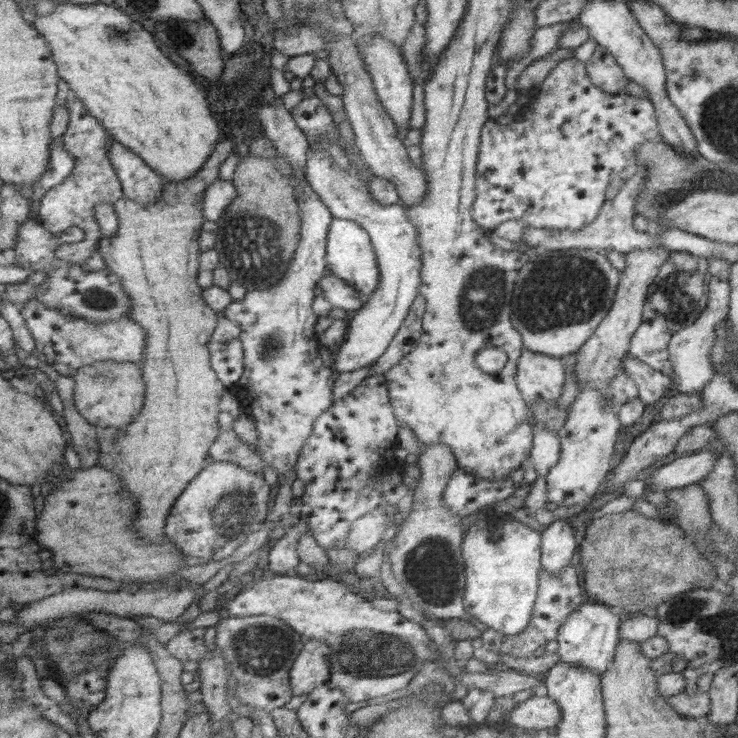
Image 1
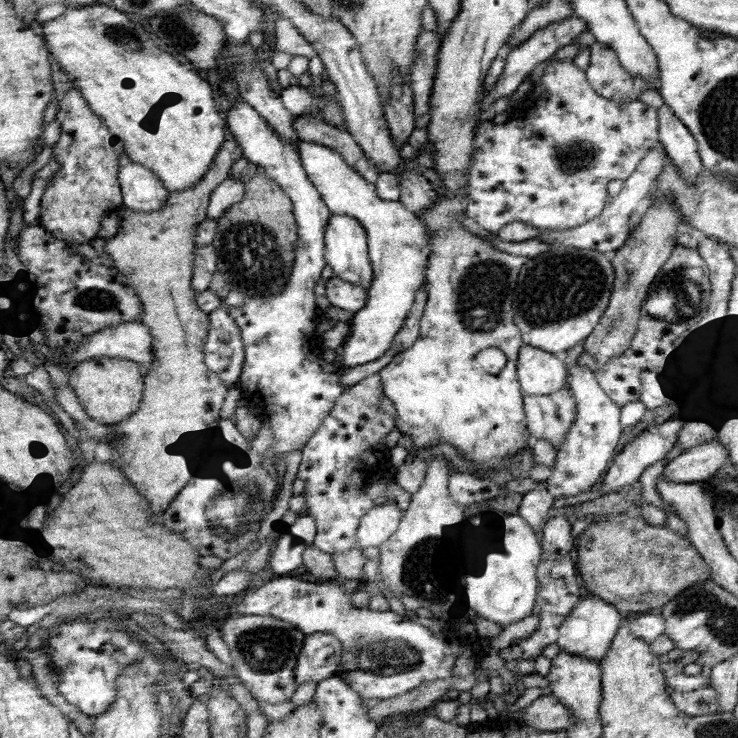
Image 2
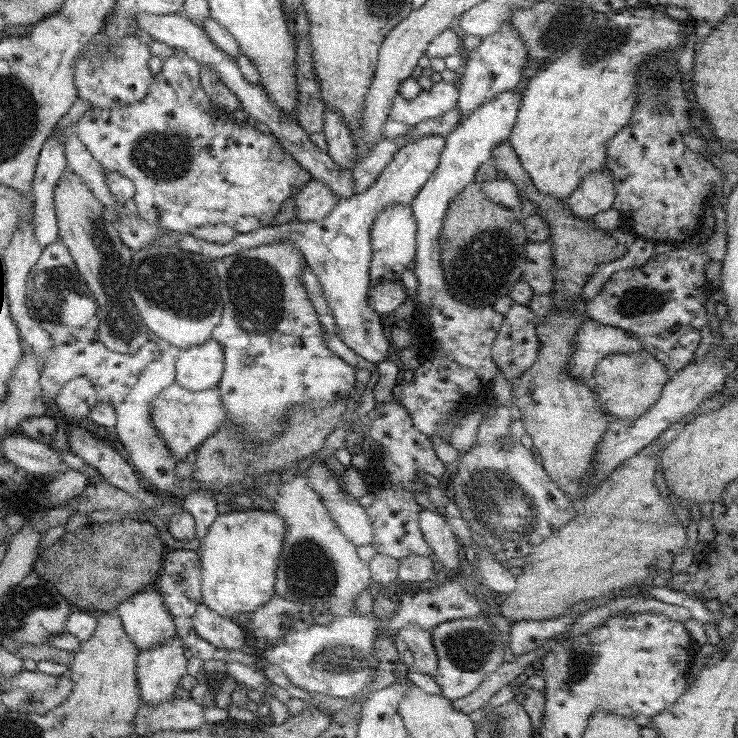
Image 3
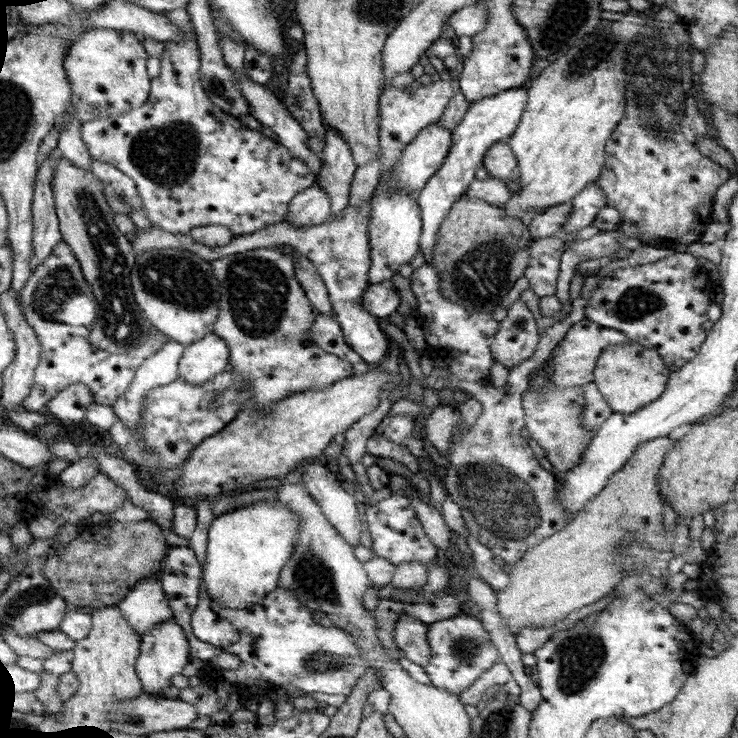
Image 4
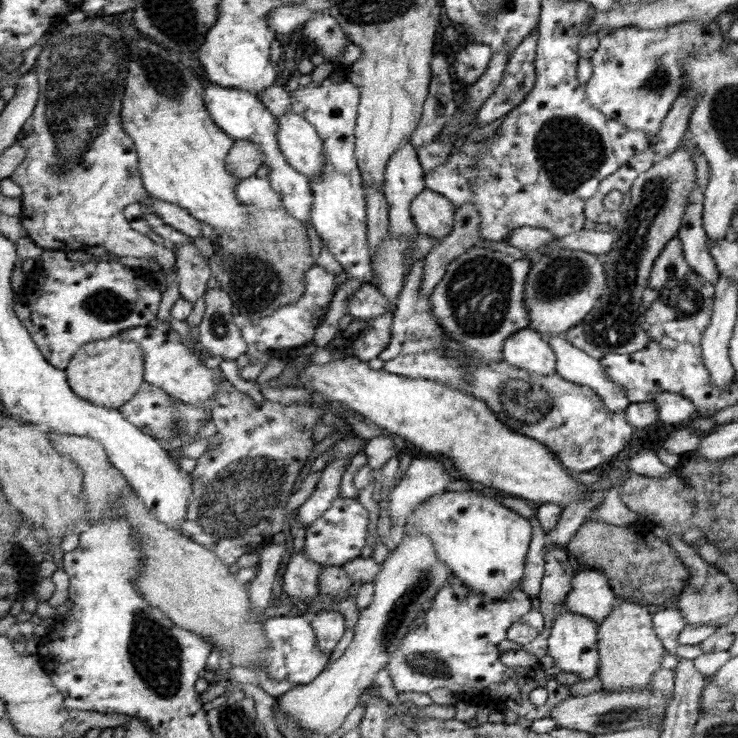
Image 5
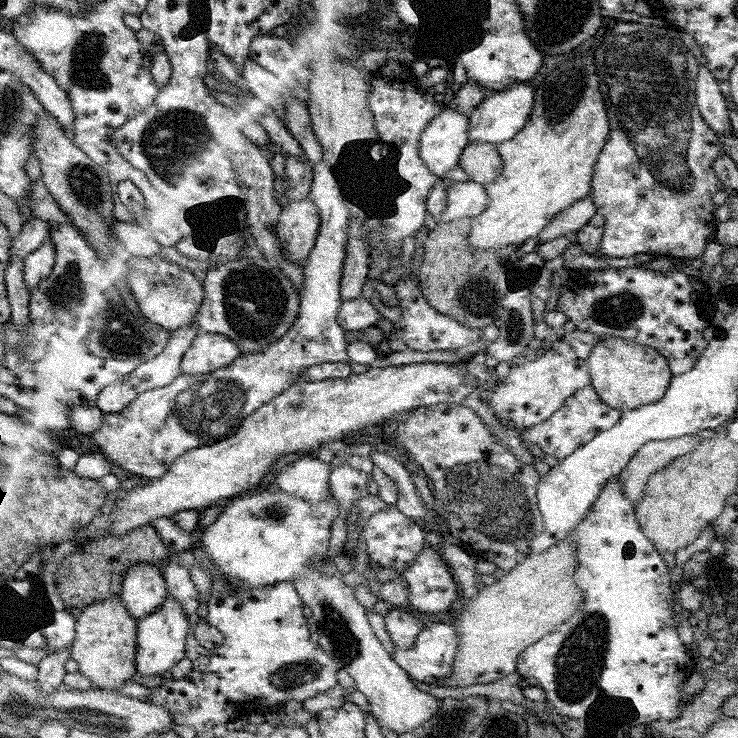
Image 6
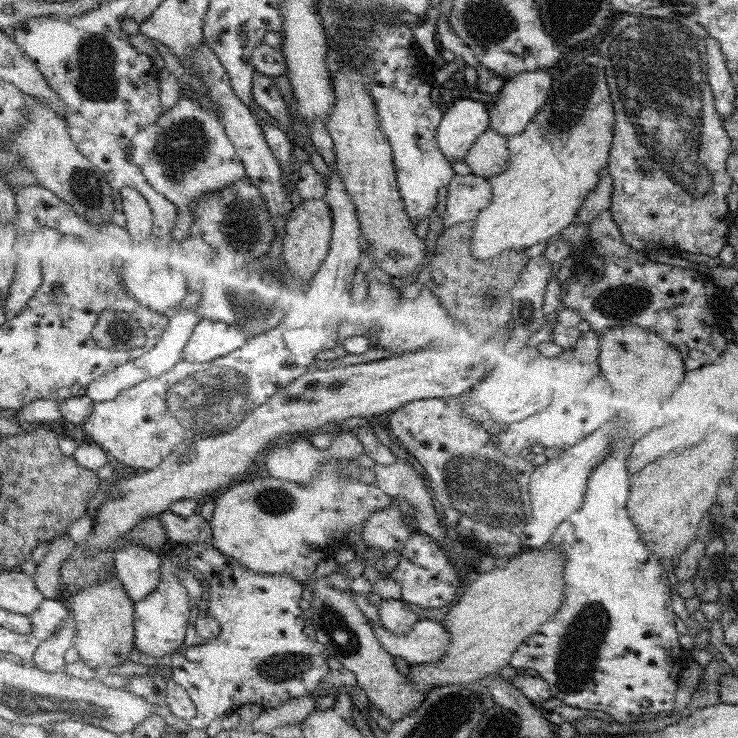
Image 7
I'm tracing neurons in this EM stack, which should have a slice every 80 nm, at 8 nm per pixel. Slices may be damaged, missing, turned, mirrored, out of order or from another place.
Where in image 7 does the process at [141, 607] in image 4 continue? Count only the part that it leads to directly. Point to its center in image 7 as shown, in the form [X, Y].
[139, 569]

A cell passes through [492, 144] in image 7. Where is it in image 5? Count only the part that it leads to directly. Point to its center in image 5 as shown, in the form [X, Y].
[245, 160]

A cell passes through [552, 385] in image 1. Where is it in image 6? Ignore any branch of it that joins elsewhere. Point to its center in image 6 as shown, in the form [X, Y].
[210, 352]

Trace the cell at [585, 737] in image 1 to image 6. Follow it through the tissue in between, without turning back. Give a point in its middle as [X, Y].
[161, 637]

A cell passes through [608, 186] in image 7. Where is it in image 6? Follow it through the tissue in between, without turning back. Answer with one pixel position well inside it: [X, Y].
[573, 219]

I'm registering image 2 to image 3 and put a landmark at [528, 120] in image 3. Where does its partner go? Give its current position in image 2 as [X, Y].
[209, 120]

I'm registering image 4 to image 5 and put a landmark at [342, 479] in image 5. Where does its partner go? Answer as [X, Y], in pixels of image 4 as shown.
[395, 479]

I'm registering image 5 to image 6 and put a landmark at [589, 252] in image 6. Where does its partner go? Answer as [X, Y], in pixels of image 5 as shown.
[144, 245]

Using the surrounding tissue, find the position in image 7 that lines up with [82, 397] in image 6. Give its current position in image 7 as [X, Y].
[79, 389]

